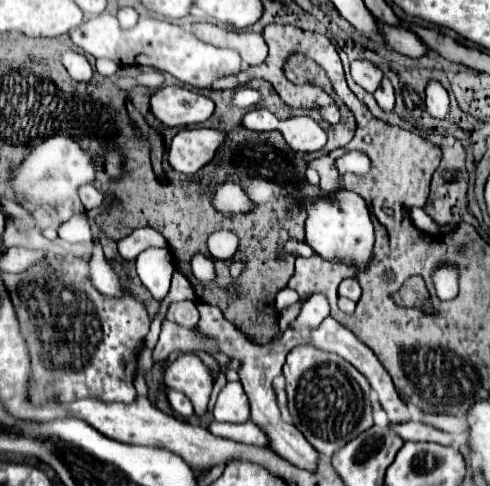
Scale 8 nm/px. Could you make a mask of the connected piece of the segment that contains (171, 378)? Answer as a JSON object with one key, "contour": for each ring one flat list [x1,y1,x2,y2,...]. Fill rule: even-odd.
{"contour":[[187,354,169,366,169,372,165,372,165,384,167,388,179,390,185,396,189,396,195,414,203,416,207,412,211,386,214,385,217,376,218,373,203,366,197,356],[195,366,197,370,193,370]]}

